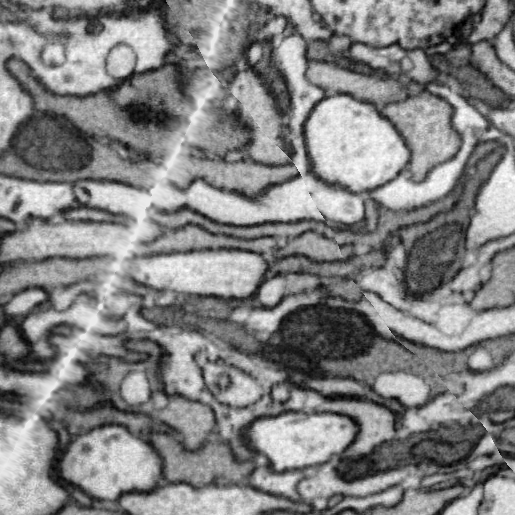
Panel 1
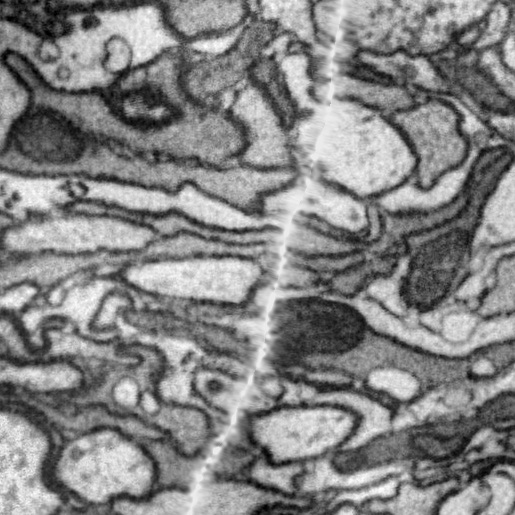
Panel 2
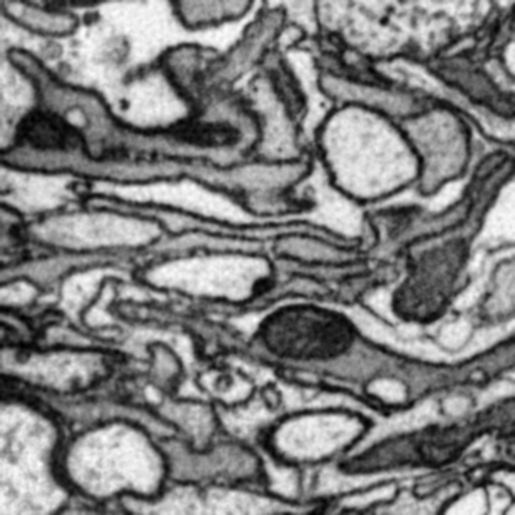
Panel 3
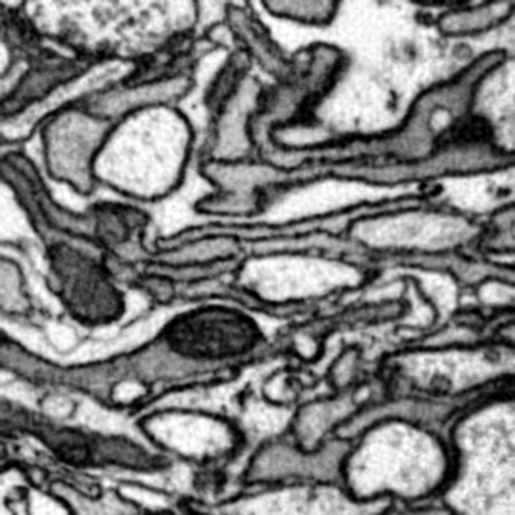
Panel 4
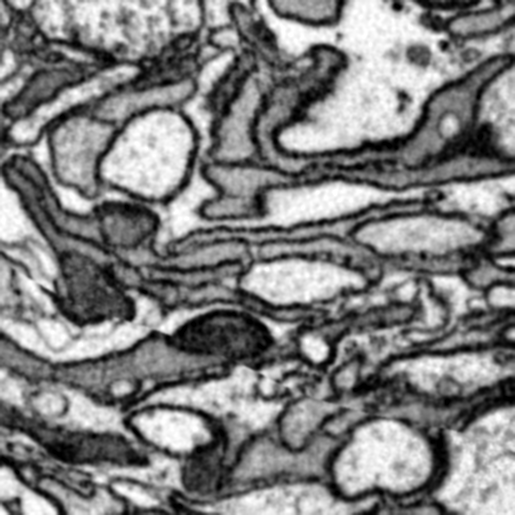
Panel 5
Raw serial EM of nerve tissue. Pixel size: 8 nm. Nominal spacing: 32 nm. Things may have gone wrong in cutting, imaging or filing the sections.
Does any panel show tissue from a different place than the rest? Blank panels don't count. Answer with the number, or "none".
none

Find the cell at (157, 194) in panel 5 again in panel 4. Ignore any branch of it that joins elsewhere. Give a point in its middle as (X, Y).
(143, 156)

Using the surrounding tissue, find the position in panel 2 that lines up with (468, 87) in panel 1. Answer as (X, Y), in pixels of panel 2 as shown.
(473, 94)

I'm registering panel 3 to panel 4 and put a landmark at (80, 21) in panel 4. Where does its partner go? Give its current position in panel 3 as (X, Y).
(434, 21)

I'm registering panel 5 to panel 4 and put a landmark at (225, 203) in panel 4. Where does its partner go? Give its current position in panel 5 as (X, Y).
(233, 206)

